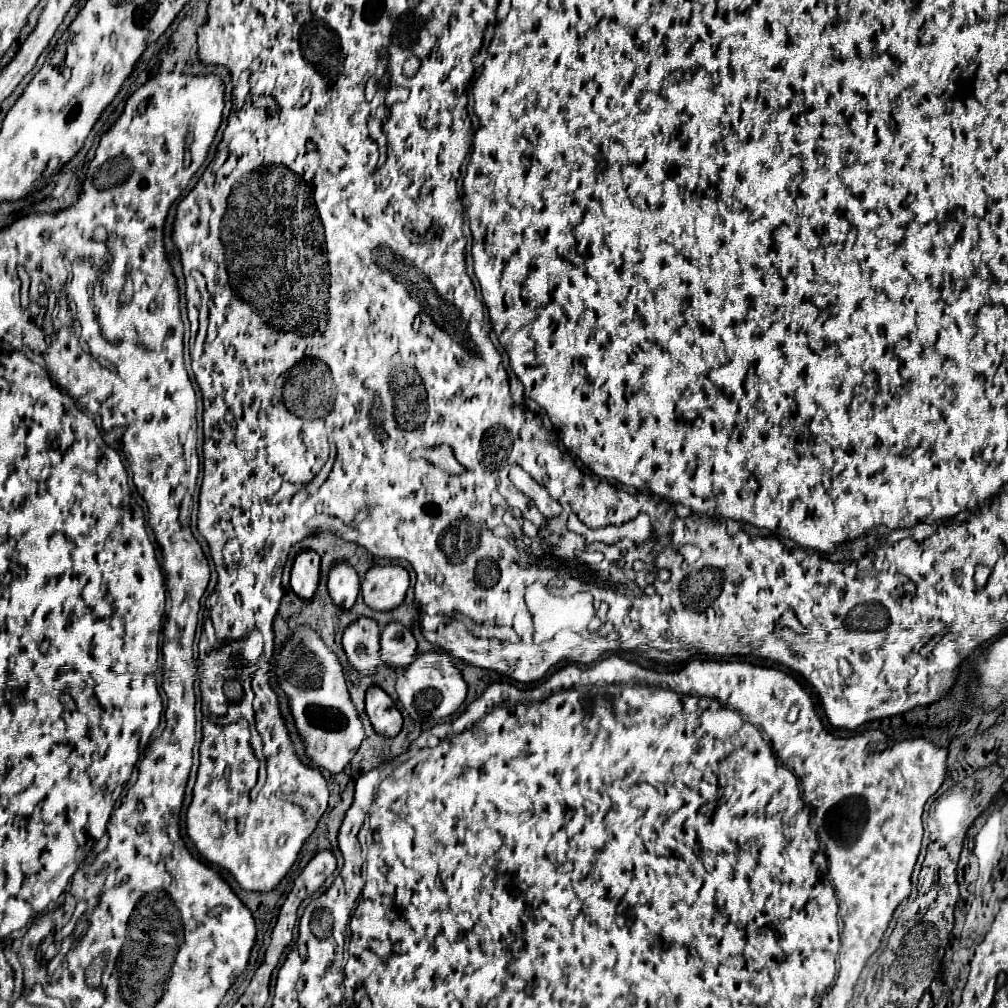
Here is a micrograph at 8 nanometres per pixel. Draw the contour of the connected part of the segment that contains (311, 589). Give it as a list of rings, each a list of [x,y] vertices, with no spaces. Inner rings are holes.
[[[310,549],[300,551],[292,565],[292,589],[302,599],[310,599],[316,593],[318,579],[320,579],[320,555]]]

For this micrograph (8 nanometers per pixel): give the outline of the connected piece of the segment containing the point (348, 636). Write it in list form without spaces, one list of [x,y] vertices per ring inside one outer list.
[[[360,617],[352,621],[342,637],[348,661],[362,675],[370,675],[380,665],[380,629],[374,619]]]

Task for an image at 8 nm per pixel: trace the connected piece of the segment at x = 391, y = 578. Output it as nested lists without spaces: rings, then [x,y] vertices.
[[[374,565],[362,581],[362,597],[374,611],[398,607],[408,589],[408,571],[400,565]]]

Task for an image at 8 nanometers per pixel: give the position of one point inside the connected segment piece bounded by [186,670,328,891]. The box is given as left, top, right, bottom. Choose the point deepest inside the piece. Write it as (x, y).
(258, 849)

